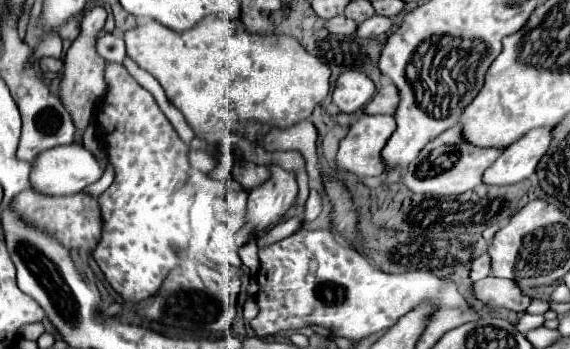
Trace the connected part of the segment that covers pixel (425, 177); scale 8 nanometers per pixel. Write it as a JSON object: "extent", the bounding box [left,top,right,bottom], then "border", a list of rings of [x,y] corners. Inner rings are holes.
{"extent":[402,126,504,196],"border":[[[454,126],[450,130],[446,130],[444,134],[440,134],[438,138],[434,138],[416,158],[416,162],[412,162],[412,166],[408,166],[406,176],[402,178],[402,182],[416,194],[424,194],[424,196],[456,196],[456,194],[464,194],[472,188],[476,188],[478,184],[482,184],[482,176],[484,170],[488,166],[492,166],[492,162],[504,152],[504,148],[480,148],[470,144],[468,140],[464,140],[462,128]]]}

